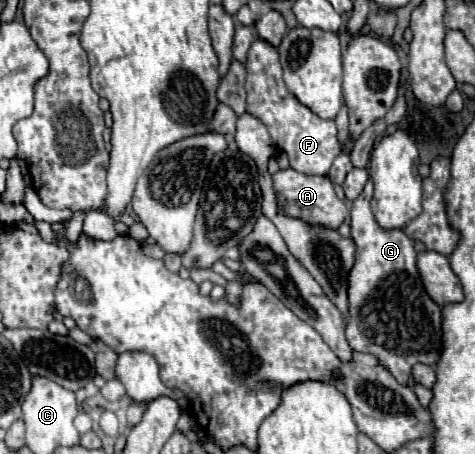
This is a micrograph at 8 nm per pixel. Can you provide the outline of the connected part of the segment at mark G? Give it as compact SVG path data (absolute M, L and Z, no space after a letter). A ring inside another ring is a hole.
M369 180L351 206L351 240L357 246L357 254L347 278L349 314L345 334L353 350L377 356L397 382L405 384L413 364L433 364L441 354L441 308L421 284L413 240L403 230L383 230L375 222L369 208L371 196L373 182Z

